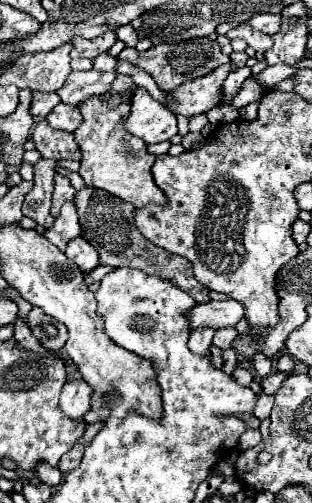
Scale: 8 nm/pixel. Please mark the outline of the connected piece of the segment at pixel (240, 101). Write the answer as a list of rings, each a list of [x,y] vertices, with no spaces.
[[[248,79],[248,81],[244,83],[244,87],[240,89],[240,93],[237,94],[230,105],[236,109],[240,109],[248,105],[248,103],[252,103],[252,101],[260,101],[264,93],[266,93],[264,89],[256,87],[256,81]]]

